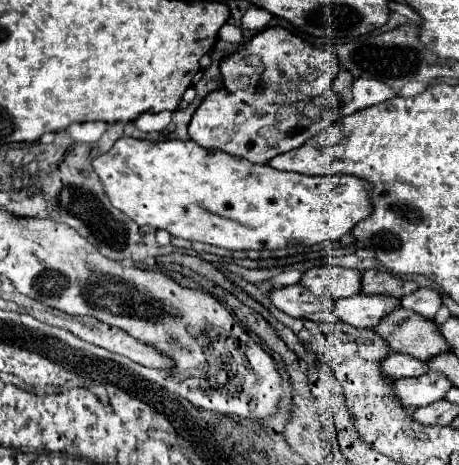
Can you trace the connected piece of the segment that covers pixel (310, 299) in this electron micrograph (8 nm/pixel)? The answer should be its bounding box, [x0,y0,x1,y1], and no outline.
[270,284,334,318]

